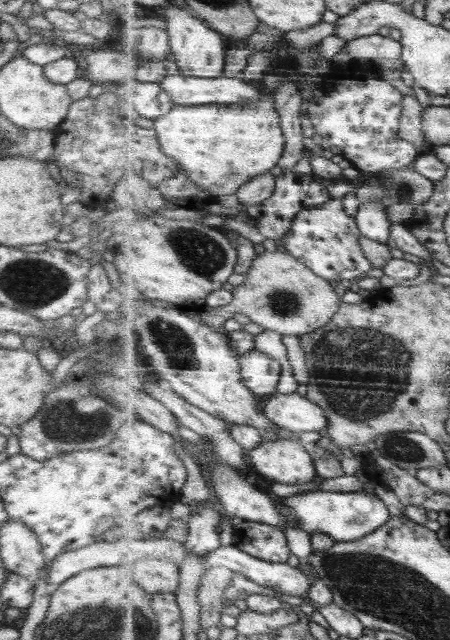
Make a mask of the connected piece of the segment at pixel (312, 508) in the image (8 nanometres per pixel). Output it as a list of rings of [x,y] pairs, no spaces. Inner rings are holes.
[[[354,490],[348,492],[308,491],[286,497],[283,503],[290,509],[288,515],[296,516],[298,527],[310,534],[326,532],[338,542],[362,540],[368,534],[380,530],[393,517],[386,502],[377,492],[372,494],[362,490],[358,492]]]

